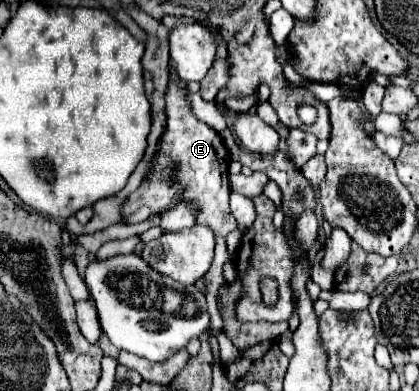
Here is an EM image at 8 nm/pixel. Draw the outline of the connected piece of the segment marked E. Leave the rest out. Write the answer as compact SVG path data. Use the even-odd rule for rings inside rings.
M176 73L170 75L170 85L166 91L166 107L168 107L168 125L166 133L162 137L162 149L158 155L158 171L154 171L154 179L148 185L142 185L136 189L126 203L122 205L122 217L132 215L138 207L148 205L154 209L154 213L160 213L160 209L170 209L178 201L194 201L200 205L198 223L210 223L216 237L226 237L232 229L236 229L236 219L228 211L228 195L230 195L230 183L228 183L228 165L230 165L230 153L224 147L220 135L206 125L204 121L196 119L190 113L190 107L184 99L186 83L176 77ZM174 161L178 161L178 171L172 171ZM184 189L180 197L176 197L176 191Z

